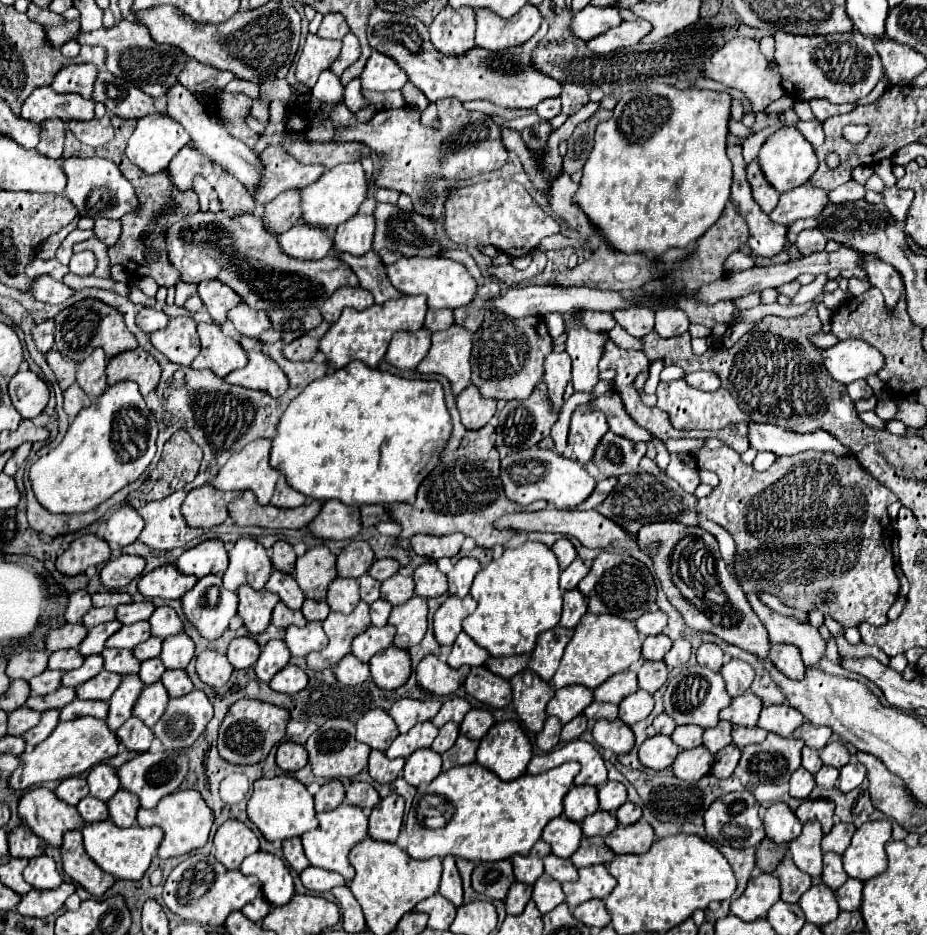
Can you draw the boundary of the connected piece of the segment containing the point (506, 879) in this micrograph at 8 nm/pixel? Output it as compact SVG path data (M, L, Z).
M499 860L495 864L479 864L473 870L473 888L491 900L505 900L509 886L515 882L511 862Z

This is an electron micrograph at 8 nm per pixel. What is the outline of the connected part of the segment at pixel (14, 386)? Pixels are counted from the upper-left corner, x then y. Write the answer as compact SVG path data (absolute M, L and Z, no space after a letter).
M25 370L9 380L9 396L23 418L35 418L49 402L49 388L35 372Z

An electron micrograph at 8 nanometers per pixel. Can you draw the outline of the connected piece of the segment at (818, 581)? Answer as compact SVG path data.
M707 438L704 445L698 452L698 466L700 469L711 470L719 476L719 486L713 488L713 492L707 498L699 500L699 514L703 514L707 520L713 520L715 524L723 526L735 540L735 578L739 584L749 584L751 590L755 592L767 592L777 596L785 606L801 610L801 612L809 612L809 610L819 610L821 614L831 614L844 630L851 626L859 626L861 622L869 622L873 626L881 626L883 622L887 622L887 610L895 604L897 594L899 594L899 578L895 576L893 570L893 554L891 554L891 536L893 536L893 528L891 528L891 520L887 514L887 506L891 502L897 502L897 496L883 486L881 482L877 482L867 470L861 468L861 464L853 458L853 456L837 456L833 452L817 452L817 450L807 450L801 452L793 458L777 458L775 464L767 470L767 472L757 472L753 466L743 464L741 456L729 448L727 444L723 444L717 438Z

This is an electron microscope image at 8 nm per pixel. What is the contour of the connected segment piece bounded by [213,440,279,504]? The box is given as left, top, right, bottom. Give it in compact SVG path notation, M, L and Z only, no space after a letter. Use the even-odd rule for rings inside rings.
M253 440L249 442L241 452L233 454L229 458L229 462L219 470L213 486L217 490L251 490L257 498L259 504L269 504L271 496L273 496L273 488L275 488L275 482L279 478L279 472L275 472L271 466L269 466L269 450L271 450L271 440Z

